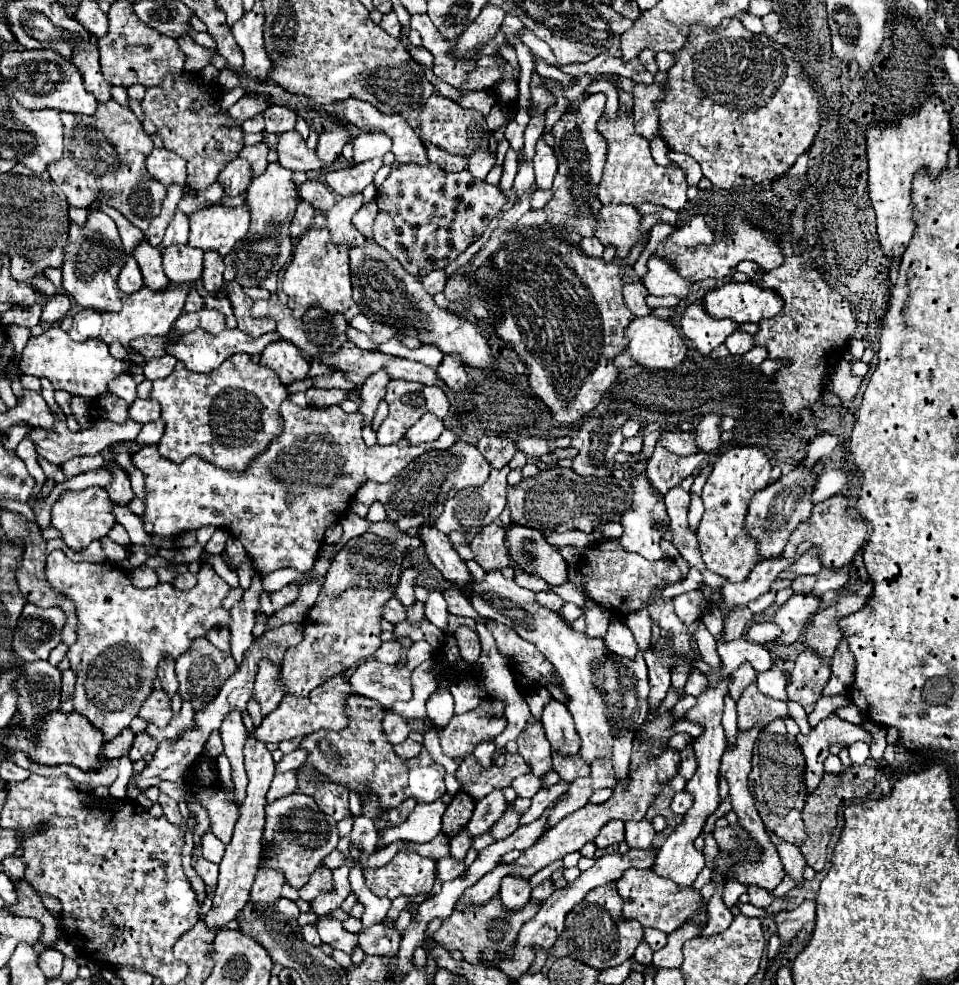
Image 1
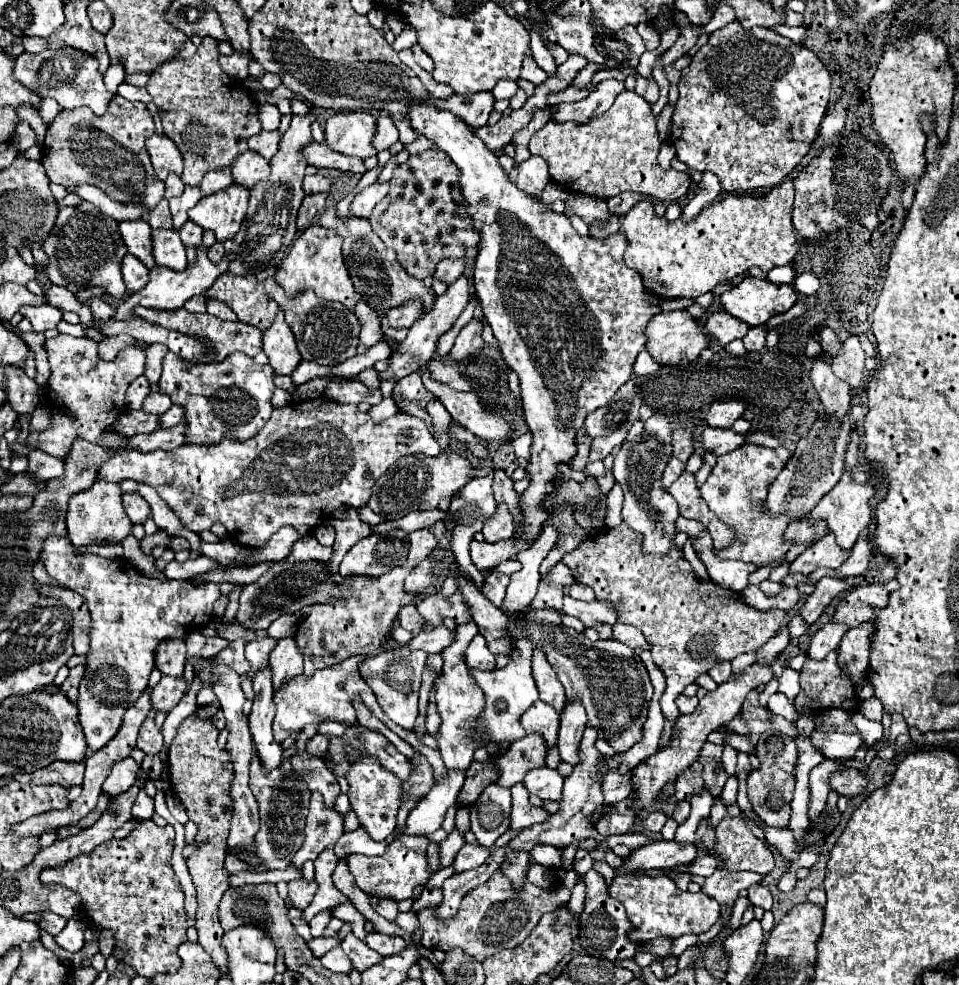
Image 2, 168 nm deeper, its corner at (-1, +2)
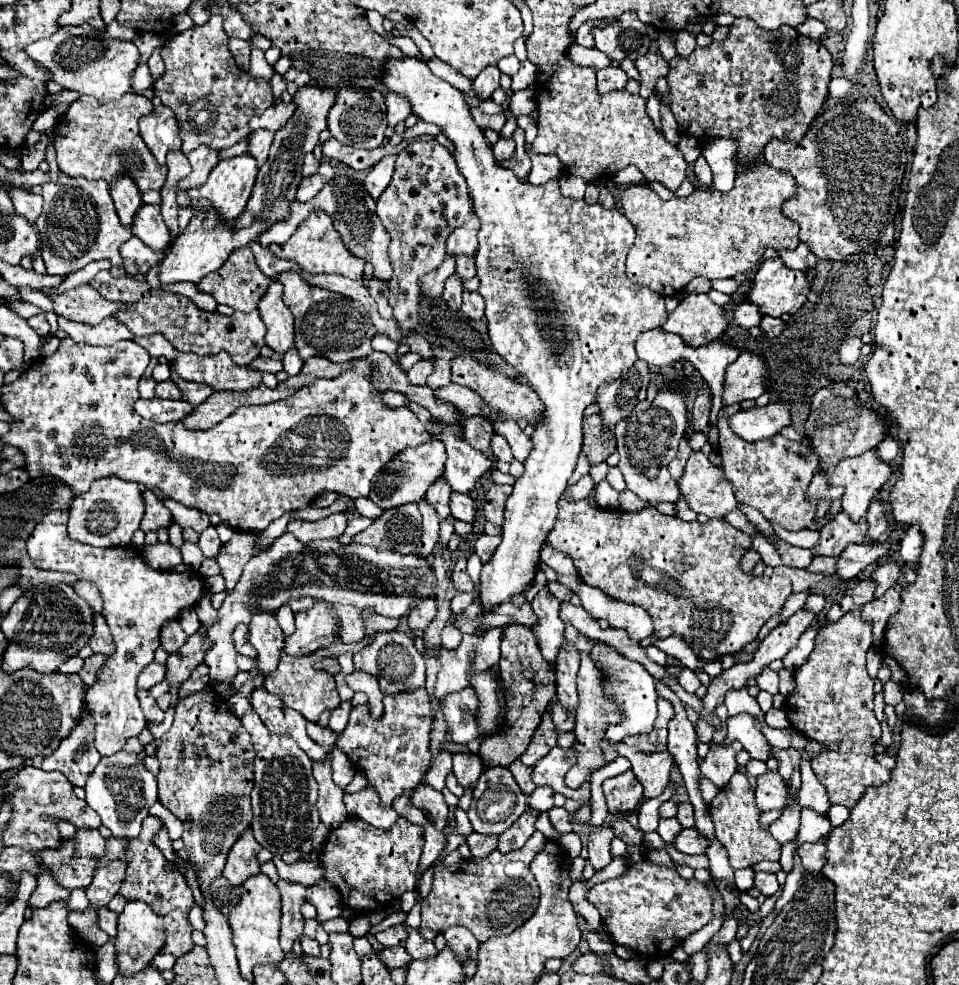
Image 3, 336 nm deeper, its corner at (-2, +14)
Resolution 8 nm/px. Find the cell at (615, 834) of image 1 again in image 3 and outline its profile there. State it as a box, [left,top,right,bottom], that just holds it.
[602,769,642,815]

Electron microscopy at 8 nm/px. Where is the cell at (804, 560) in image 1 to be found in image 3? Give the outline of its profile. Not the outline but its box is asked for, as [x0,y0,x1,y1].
[812,511,866,557]

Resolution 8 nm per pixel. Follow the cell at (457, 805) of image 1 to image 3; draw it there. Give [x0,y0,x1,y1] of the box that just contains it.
[480,625,556,769]

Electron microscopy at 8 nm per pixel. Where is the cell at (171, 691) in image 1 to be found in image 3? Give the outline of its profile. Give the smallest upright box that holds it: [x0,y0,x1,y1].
[160,621,188,653]

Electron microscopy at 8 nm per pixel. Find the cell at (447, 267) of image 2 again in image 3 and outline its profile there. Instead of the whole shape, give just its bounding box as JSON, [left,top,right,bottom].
[446,215,480,257]

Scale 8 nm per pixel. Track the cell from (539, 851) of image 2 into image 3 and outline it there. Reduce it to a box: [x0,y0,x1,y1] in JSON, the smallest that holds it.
[422,831,546,943]

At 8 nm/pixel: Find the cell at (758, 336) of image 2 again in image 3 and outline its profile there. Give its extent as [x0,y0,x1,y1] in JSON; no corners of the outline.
[758,315,786,339]

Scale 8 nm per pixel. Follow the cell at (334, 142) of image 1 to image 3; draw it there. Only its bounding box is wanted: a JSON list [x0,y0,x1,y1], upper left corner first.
[328,89,386,149]

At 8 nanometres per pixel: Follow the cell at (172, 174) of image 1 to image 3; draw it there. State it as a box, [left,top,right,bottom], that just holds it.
[140,105,180,165]

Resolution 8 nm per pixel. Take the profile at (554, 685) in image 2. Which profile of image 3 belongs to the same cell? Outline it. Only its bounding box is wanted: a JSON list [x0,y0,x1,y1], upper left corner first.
[532,587,564,667]

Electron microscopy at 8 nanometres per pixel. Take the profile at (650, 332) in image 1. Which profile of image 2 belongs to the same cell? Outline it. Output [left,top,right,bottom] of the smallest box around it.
[647,311,711,365]

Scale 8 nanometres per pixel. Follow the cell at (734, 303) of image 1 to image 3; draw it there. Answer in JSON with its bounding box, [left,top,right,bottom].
[746,259,812,317]

